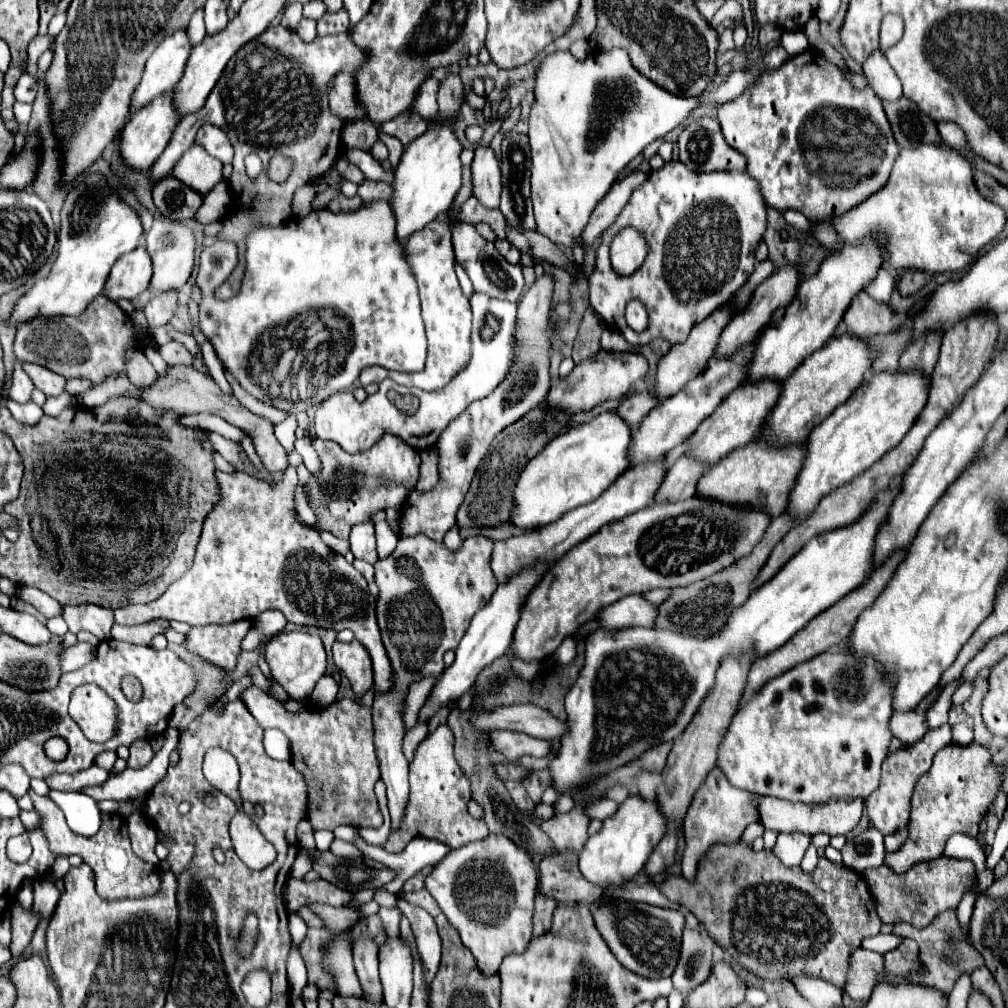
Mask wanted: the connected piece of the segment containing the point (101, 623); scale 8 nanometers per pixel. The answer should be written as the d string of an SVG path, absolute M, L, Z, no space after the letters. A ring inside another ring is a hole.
M66 605L64 621L74 634L88 630L100 641L108 640L111 638L110 631L114 625L114 611L98 605Z

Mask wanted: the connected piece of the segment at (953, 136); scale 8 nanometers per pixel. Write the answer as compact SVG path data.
M940 121L936 127L938 127L938 133L940 133L940 137L942 137L942 141L944 141L944 143L948 143L948 145L952 145L952 147L956 147L956 149L960 149L960 147L970 149L970 147L968 147L968 143L966 143L964 131L962 131L956 123Z

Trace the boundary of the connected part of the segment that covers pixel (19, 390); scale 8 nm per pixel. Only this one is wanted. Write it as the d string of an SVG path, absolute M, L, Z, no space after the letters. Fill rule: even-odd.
M22 363L14 365L14 373L12 373L12 383L10 383L10 399L18 401L18 403L26 403L30 401L30 393L34 389L32 379L28 379L28 375L22 369Z

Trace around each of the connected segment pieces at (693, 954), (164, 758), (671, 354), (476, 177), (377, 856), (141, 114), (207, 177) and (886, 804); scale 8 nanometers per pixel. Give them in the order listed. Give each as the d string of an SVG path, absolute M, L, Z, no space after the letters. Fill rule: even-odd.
M684 929L680 961L672 975L672 983L678 993L686 997L704 983L704 979L708 979L714 965L714 947L716 941L708 933L700 929Z
M166 729L166 741L164 747L154 755L154 759L144 767L144 769L124 769L120 775L110 777L104 785L100 787L86 787L82 793L86 793L90 799L96 803L104 799L138 799L148 795L152 787L164 777L164 771L168 769L168 755L176 747L180 733L176 729Z
M724 305L718 311L714 311L708 319L704 319L700 325L696 325L690 331L690 337L686 339L686 343L676 345L668 351L668 355L664 355L658 363L658 371L656 371L656 383L650 391L658 393L660 399L666 399L670 395L674 395L676 391L680 391L690 379L694 379L696 375L700 375L700 371L704 371L708 359L716 353L716 341L720 339L720 331L724 329L724 323L728 323L728 319L732 317L732 313L736 313L736 309L732 305Z
M480 145L476 149L476 157L472 163L472 183L474 183L474 197L484 207L498 207L502 181L500 181L500 165L498 159L488 145Z
M361 837L357 838L353 844L364 856L381 862L394 871L398 871L398 877L384 887L384 891L388 891L392 895L398 895L398 891L402 889L402 883L408 877L412 877L414 873L418 873L426 865L434 865L436 861L440 861L450 851L446 845L442 845L438 841L422 839L422 837L410 841L408 847L398 855L390 855L380 847L372 847ZM364 847L366 847L366 851L364 851Z
M168 91L168 93L160 95L160 99L148 103L140 111L136 111L132 115L132 119L126 123L126 127L122 129L120 151L122 151L124 163L132 169L150 169L154 165L154 161L166 149L178 121L180 121L180 117L178 117L178 111L174 107L174 91Z
M194 145L174 165L172 177L184 181L184 185L206 195L222 179L222 163L208 155L204 147Z
M942 725L938 729L930 729L924 739L912 747L904 747L900 751L894 751L882 765L882 779L880 779L880 787L878 791L874 791L868 799L866 799L866 807L868 807L868 815L872 825L882 833L882 835L890 835L902 827L908 825L910 819L910 799L914 793L914 785L916 781L932 767L932 759L936 755L936 751L940 751L942 747L946 747L952 741L952 733L950 733L950 725Z

